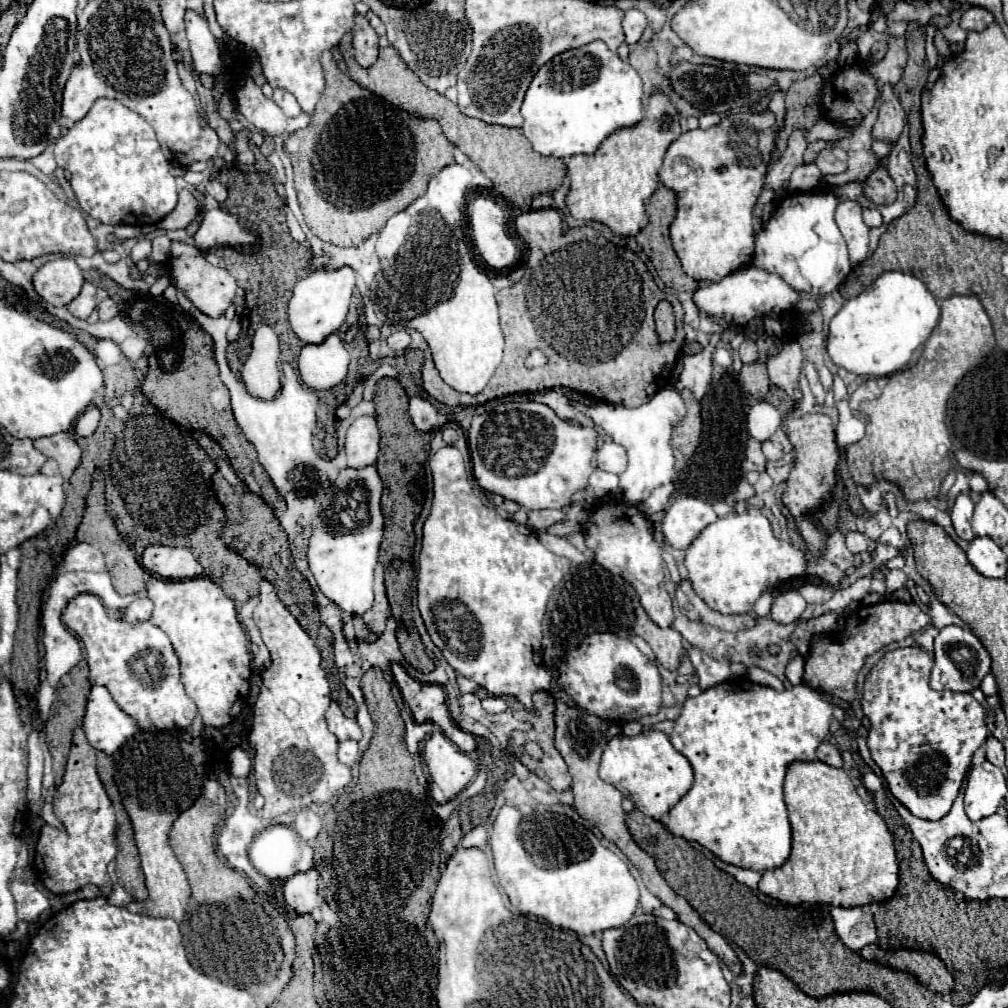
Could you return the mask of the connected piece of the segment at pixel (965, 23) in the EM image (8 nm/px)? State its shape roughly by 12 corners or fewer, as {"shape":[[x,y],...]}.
{"shape":[[971,8],[961,16],[963,30],[981,32],[993,22],[989,10]]}

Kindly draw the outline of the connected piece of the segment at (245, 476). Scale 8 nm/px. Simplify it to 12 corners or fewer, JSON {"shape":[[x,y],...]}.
{"shape":[[185,334],[175,372],[151,364],[141,390],[181,428],[209,434],[279,516],[285,500],[231,414],[213,340]]}

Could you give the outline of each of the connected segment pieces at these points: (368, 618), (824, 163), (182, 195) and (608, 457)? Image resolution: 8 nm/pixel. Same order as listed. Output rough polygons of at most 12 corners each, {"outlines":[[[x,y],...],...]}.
{"outlines":[[[383,566],[375,570],[375,604],[361,618],[381,636],[391,616]],[[831,146],[815,164],[823,176],[845,172],[847,154]],[[189,190],[179,192],[177,208],[157,228],[179,230],[197,216],[197,200]],[[603,442],[597,450],[599,468],[621,474],[627,468],[625,448]]]}

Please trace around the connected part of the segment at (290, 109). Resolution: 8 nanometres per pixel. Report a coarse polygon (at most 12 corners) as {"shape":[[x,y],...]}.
{"shape":[[277,88],[273,100],[287,118],[301,114],[301,106],[287,90]]}

